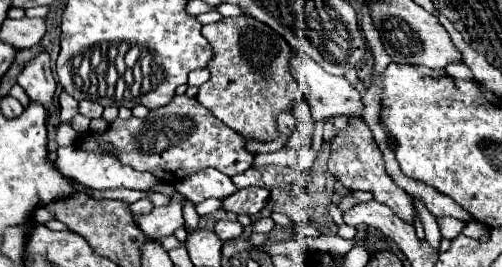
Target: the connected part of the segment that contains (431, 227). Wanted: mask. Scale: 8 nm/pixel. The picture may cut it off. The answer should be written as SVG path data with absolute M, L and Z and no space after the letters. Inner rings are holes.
M414 203L414 207L418 209L418 213L420 213L420 219L422 219L422 225L424 225L424 231L426 231L426 241L434 247L434 249L438 249L438 243L440 243L440 229L438 229L438 223L436 223L436 217L432 217L428 211L426 211L426 207L422 205L422 203Z

